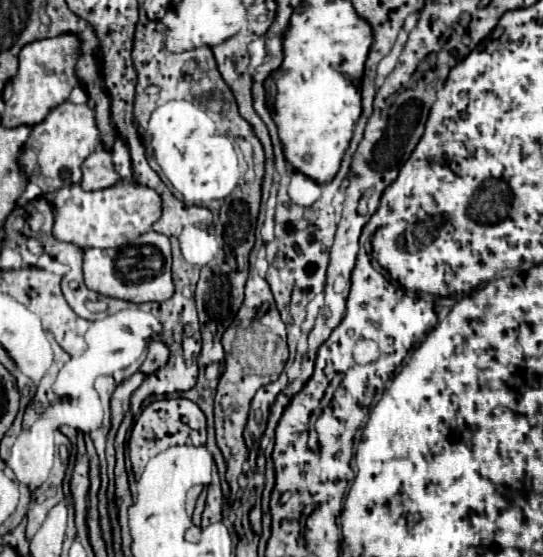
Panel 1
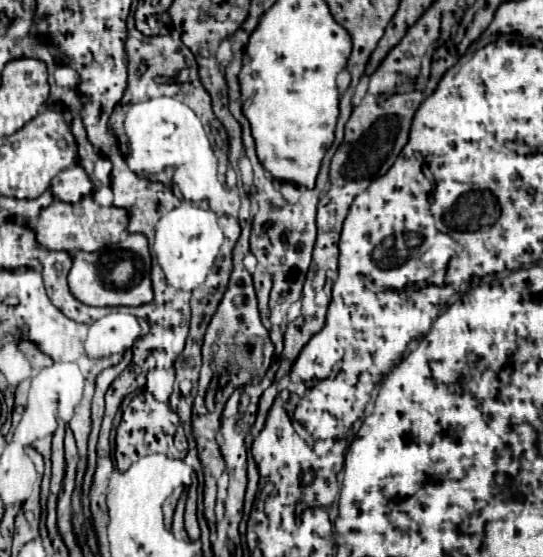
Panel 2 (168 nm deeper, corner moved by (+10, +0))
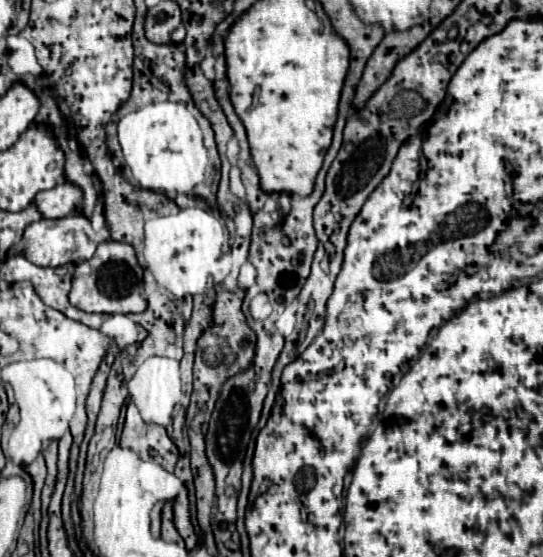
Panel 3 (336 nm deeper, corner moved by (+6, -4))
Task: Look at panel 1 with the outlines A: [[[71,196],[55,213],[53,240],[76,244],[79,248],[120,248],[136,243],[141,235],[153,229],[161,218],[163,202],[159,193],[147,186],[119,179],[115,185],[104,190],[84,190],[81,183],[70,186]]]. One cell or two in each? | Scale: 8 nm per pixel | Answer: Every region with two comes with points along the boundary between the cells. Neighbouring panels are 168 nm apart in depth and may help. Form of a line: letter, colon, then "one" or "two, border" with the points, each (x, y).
A: one

